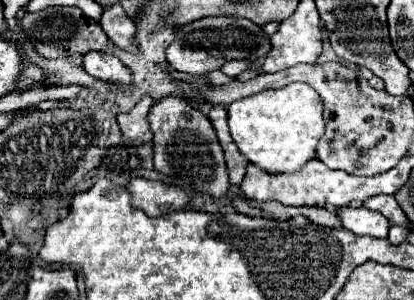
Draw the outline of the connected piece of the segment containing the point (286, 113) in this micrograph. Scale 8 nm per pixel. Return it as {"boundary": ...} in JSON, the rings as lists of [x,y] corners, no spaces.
{"boundary":[[[289,83],[281,89],[269,89],[229,105],[229,131],[237,149],[249,163],[267,173],[293,173],[317,157],[317,143],[323,135],[323,101],[319,93],[305,83]]]}

